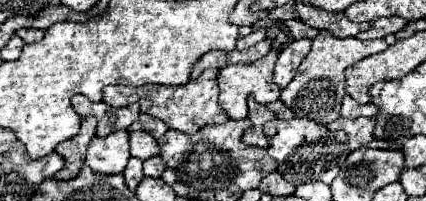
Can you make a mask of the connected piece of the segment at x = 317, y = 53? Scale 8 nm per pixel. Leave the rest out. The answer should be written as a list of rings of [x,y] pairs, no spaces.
[[[321,30],[313,38],[313,48],[309,56],[301,62],[297,76],[281,92],[281,102],[285,102],[295,116],[311,118],[319,124],[329,124],[339,118],[341,100],[345,96],[345,68],[363,60],[365,56],[387,50],[385,40],[357,40],[357,38],[335,38],[327,30]]]

